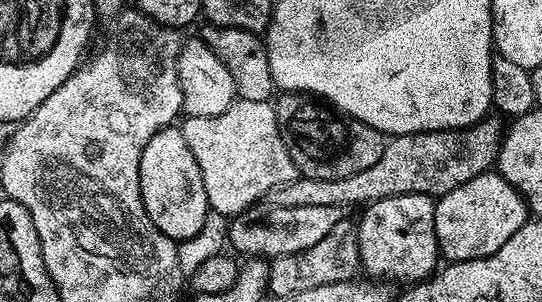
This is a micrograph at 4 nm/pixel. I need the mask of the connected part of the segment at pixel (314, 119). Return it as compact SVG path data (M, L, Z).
M284 93L279 97L274 103L278 133L303 178L350 177L353 173L362 173L362 169L370 169L382 157L386 137L378 129L300 93Z

